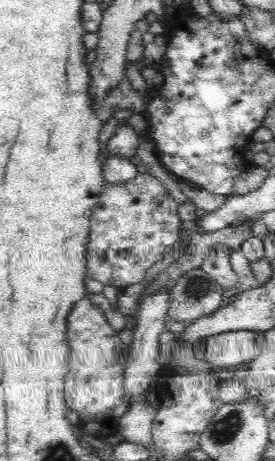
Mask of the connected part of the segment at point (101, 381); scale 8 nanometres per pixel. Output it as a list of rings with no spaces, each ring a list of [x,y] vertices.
[[[85,296],[67,317],[69,371],[64,379],[65,404],[79,415],[83,435],[107,439],[120,432],[121,418],[130,410],[125,398],[125,370],[128,346],[121,342],[118,331],[112,329],[103,312]]]

